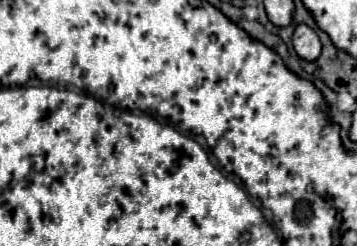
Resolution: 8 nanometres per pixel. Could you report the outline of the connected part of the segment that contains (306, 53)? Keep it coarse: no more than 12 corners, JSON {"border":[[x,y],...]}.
{"border":[[299,24],[293,34],[295,52],[313,62],[321,54],[317,34]]}

